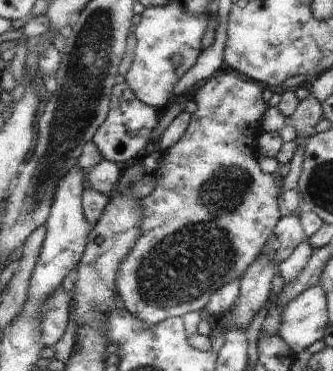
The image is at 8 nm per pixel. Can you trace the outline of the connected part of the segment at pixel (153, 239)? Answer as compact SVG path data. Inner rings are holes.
M222 68L196 86L193 102L197 105L197 111L192 114L188 133L172 149L162 152L162 162L155 171L156 191L143 200L144 220L140 223L141 237L120 265L119 276L116 278L116 288L125 309L146 324L147 334L153 334L157 325L161 325L172 317L184 318L187 314L196 311L204 313L215 292L235 280L242 279L248 269L260 258L269 238L272 238L273 230L276 230L277 224L282 220L281 210L279 210L279 196L282 195L281 180L270 173L265 173L258 160L259 147L257 144L262 137L264 117L269 108L268 102L263 100L263 92L263 85L244 78L241 74Z

